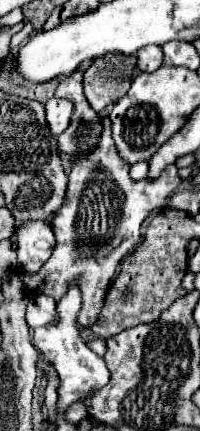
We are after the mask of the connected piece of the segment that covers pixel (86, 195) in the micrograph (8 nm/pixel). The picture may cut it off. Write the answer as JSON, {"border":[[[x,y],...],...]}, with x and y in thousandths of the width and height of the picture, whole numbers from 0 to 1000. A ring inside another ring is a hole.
{"border":[[[520,269],[490,334],[450,353],[370,367],[350,381],[320,473],[270,492],[250,515],[280,552],[260,594],[170,640],[100,631],[110,659],[140,677],[180,687],[260,687],[280,701],[340,682],[350,654],[390,654],[410,677],[410,715],[380,742],[410,761],[460,761],[520,710],[540,659],[580,631],[580,617],[560,617],[570,608],[540,608],[540,594],[630,552],[670,552],[730,501],[780,483],[820,483],[860,445],[900,432],[890,390],[870,381],[830,385],[770,418],[660,418],[640,399],[650,381],[600,367],[560,320],[560,283]]]}

